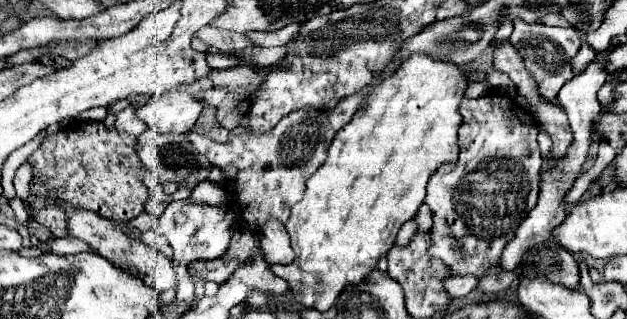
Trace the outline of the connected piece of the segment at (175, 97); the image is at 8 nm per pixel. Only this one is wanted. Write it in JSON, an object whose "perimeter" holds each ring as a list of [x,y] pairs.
{"perimeter":[[[161,94],[137,108],[137,116],[157,134],[189,134],[201,114],[203,104],[191,94]]]}

